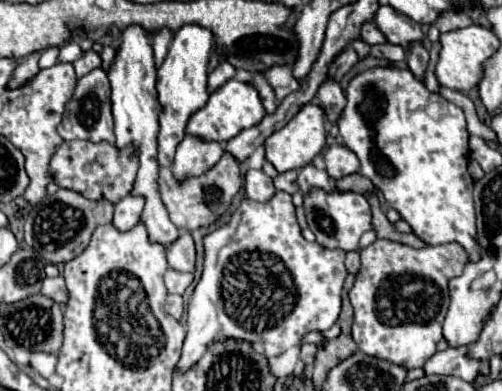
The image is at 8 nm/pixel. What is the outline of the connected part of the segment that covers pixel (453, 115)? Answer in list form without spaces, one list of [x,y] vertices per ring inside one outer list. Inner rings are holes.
[[[376,66],[354,76],[346,88],[346,106],[340,114],[340,138],[358,156],[360,174],[370,178],[390,208],[406,220],[412,232],[430,246],[458,242],[470,260],[478,260],[476,214],[472,202],[472,176],[468,174],[468,130],[464,112],[430,92],[408,68]],[[438,110],[438,114],[422,114]],[[370,154],[382,154],[396,170],[394,178],[378,174]]]

